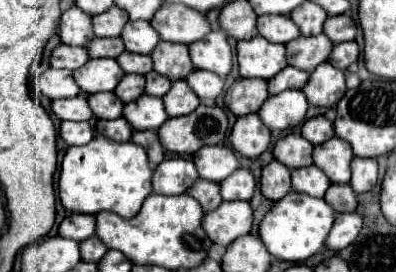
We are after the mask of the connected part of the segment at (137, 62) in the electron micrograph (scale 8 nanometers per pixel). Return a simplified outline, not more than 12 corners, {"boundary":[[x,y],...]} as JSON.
{"boundary":[[123,52],[117,58],[123,72],[147,74],[151,56]]}

